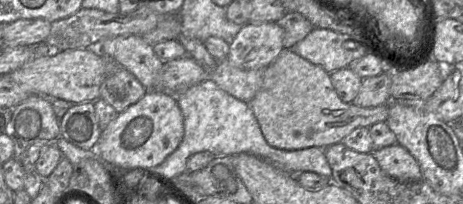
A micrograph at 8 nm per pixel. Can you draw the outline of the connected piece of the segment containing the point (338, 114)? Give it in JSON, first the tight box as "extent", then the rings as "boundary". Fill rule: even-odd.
{"extent":[249,48,388,150],"boundary":[[[284,48],[274,61],[264,69],[261,88],[249,104],[266,141],[272,147],[283,150],[328,147],[341,142],[354,129],[369,128],[377,122],[386,122],[388,117],[388,104],[376,107],[360,107],[352,102],[343,102],[332,85],[330,74],[290,48]]]}

